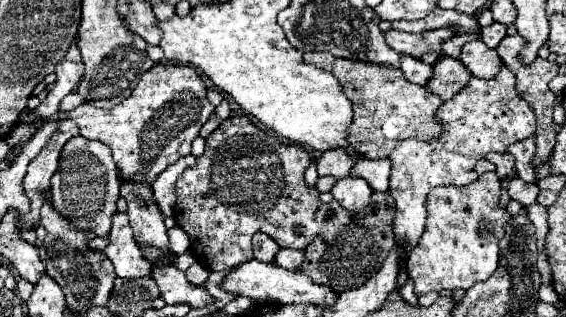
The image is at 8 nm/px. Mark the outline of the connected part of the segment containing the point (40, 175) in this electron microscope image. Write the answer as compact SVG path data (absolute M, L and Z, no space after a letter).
M66 119L60 125L60 131L56 131L56 135L52 135L52 139L48 141L48 147L44 147L44 151L40 151L40 155L28 165L28 173L24 177L24 193L30 199L30 211L26 215L20 215L24 231L32 231L38 227L40 207L46 203L50 179L58 169L60 151L64 143L76 135L80 135L76 123L72 119Z

